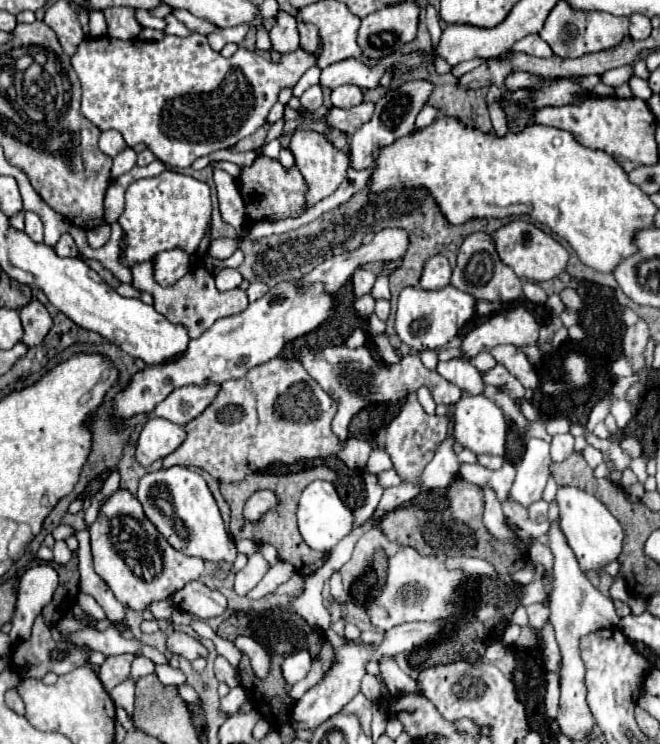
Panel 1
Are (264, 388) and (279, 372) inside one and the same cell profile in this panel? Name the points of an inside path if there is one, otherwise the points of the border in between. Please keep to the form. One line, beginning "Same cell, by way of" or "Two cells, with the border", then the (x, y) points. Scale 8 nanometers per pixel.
Same cell, by way of (274, 378)

